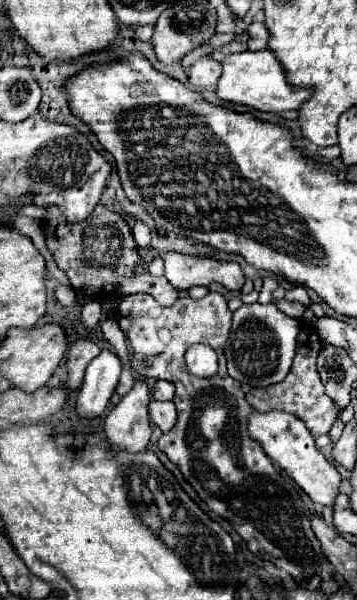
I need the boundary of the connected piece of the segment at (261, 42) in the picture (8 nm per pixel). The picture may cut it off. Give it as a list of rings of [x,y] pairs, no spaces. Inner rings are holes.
[[[252,23],[248,27],[248,35],[250,35],[250,41],[248,41],[250,51],[262,51],[268,47],[270,33],[268,33],[268,27],[264,23]]]

